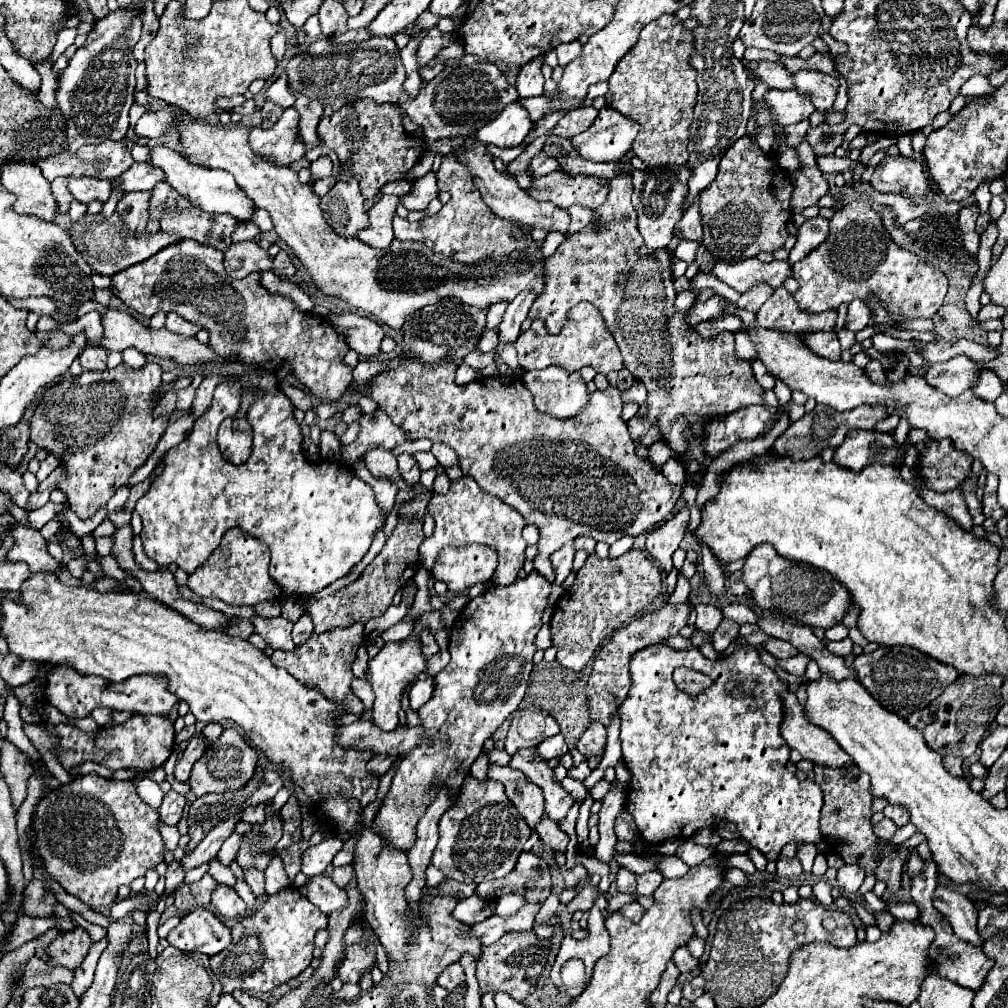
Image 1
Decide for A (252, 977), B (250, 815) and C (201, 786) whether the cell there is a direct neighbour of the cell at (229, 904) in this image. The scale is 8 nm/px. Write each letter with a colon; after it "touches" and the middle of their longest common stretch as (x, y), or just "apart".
A: touches (242, 916)
B: apart
C: apart

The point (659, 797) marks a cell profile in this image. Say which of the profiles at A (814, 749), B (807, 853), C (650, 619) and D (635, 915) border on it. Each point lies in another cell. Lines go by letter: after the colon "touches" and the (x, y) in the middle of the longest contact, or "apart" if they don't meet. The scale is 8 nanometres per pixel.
A: touches (781, 720)
B: touches (806, 843)
C: touches (629, 671)
D: apart

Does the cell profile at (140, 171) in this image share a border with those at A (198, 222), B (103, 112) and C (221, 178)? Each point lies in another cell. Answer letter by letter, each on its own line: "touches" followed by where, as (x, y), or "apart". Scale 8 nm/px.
A: touches (156, 184)
B: apart
C: touches (159, 169)

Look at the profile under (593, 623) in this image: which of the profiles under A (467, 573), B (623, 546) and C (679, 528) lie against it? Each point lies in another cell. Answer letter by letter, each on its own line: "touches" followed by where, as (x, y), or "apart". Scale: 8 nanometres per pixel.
A: apart
B: touches (620, 554)
C: touches (653, 559)

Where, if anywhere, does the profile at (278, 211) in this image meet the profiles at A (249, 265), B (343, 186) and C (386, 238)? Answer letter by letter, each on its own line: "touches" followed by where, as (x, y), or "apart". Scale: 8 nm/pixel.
A: apart
B: touches (329, 224)
C: touches (372, 246)

